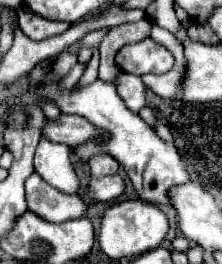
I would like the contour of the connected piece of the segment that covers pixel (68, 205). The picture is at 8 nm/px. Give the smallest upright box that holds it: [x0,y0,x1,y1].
[25,173,87,223]

